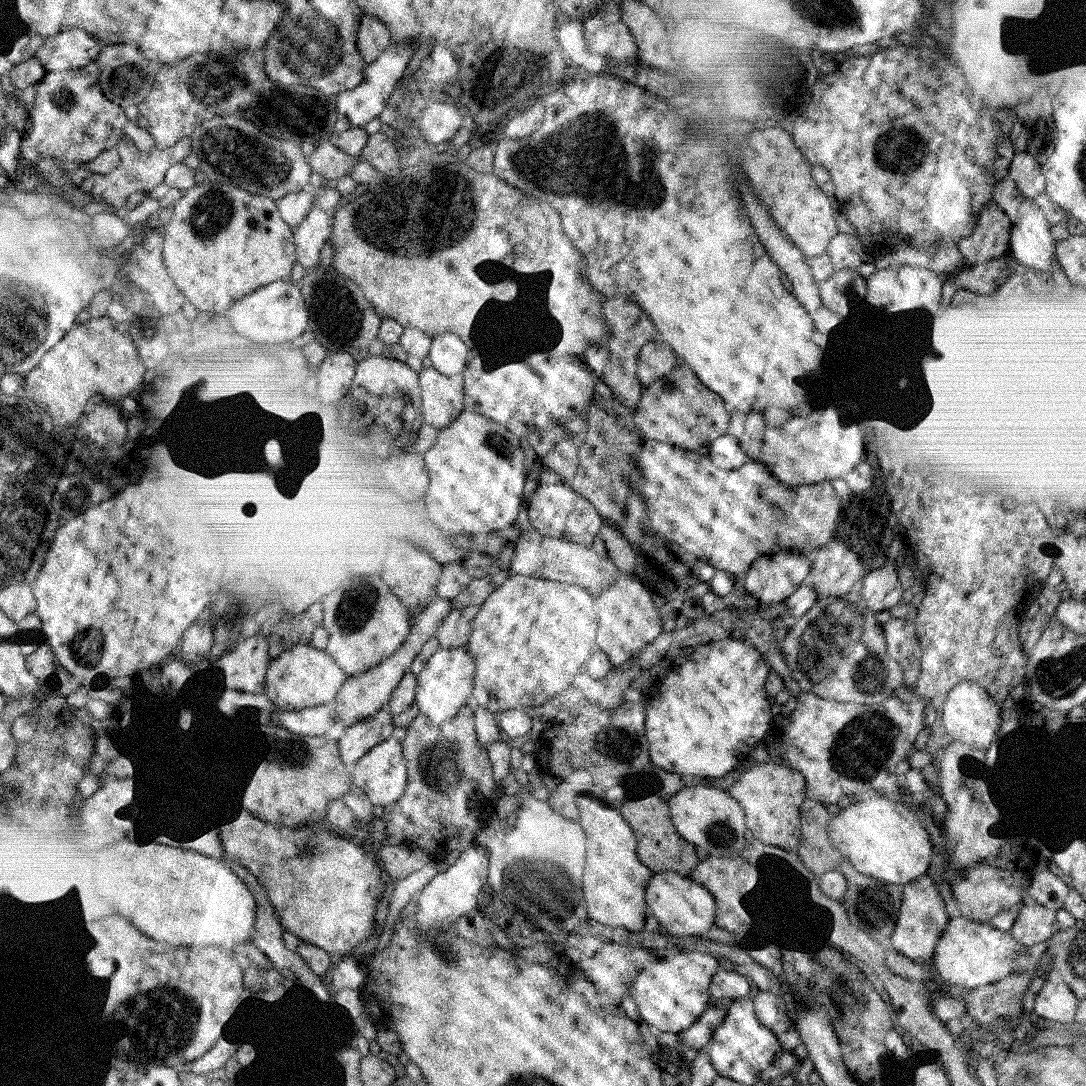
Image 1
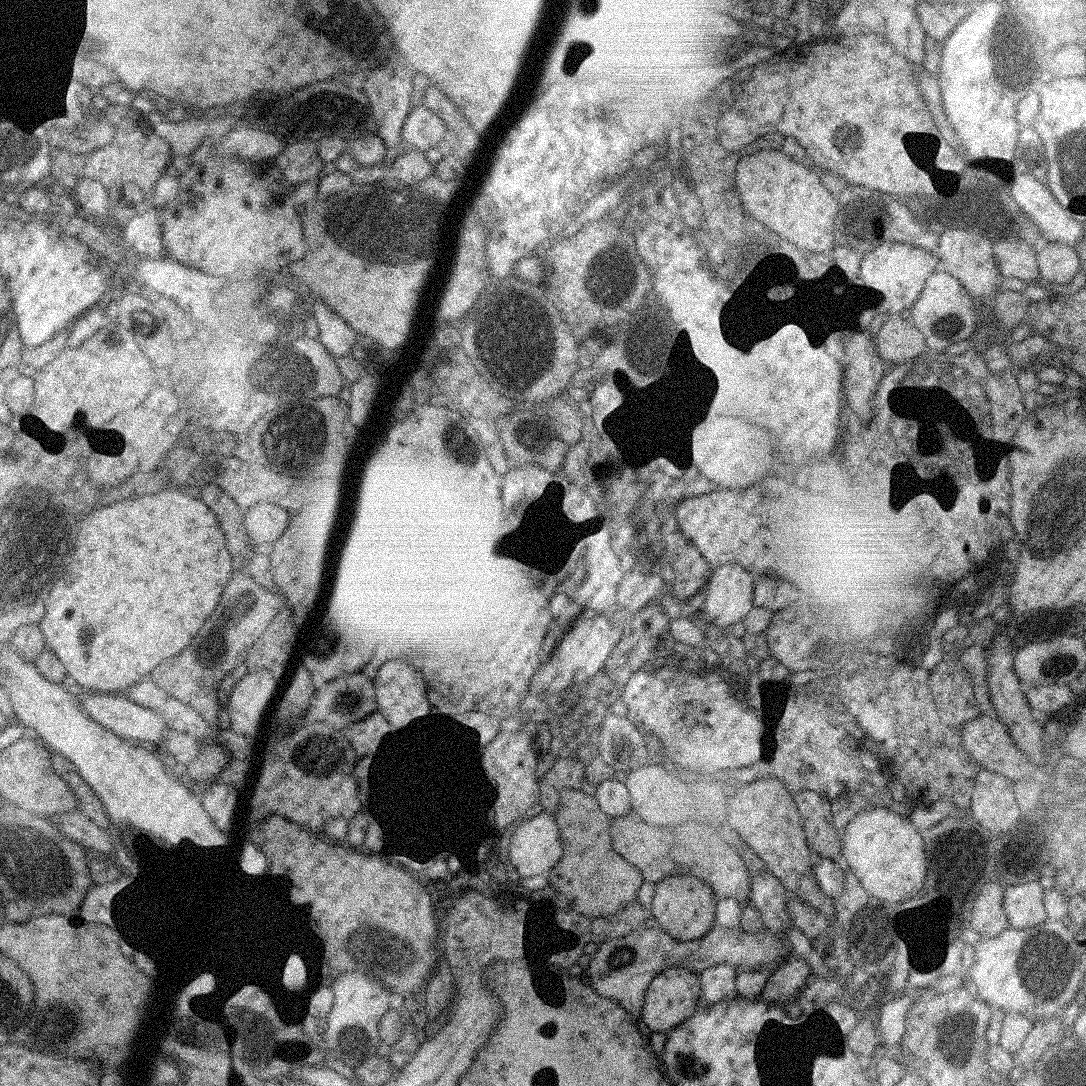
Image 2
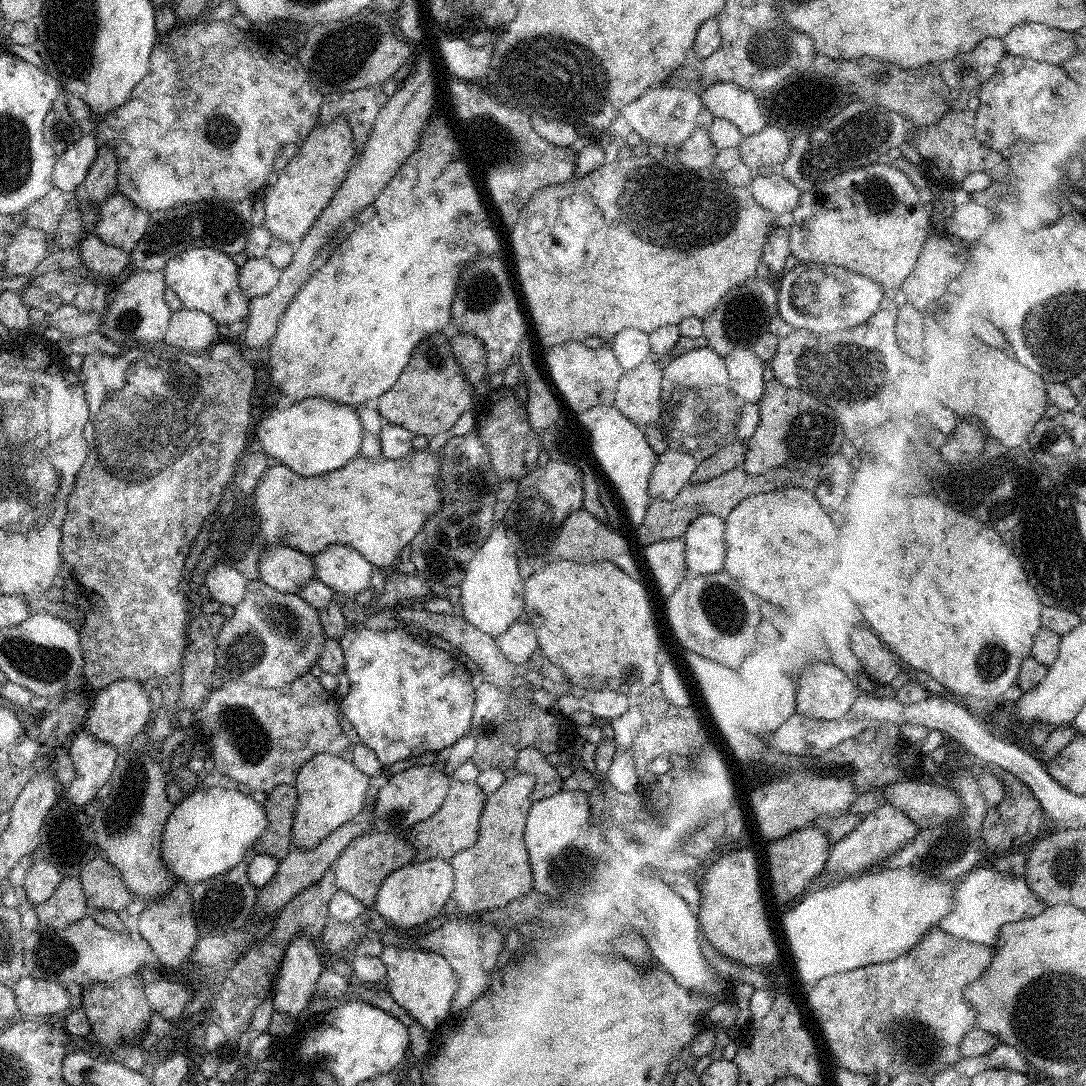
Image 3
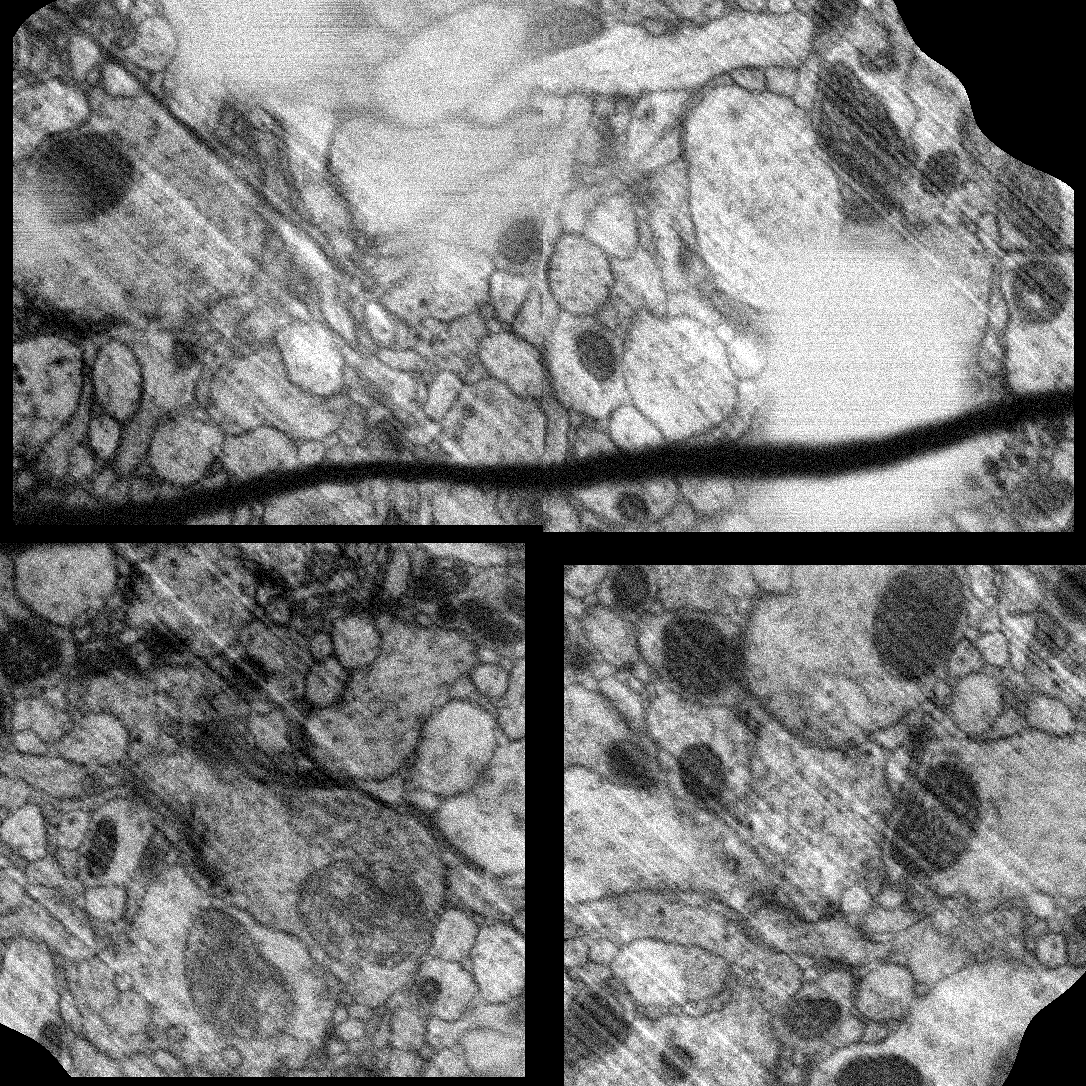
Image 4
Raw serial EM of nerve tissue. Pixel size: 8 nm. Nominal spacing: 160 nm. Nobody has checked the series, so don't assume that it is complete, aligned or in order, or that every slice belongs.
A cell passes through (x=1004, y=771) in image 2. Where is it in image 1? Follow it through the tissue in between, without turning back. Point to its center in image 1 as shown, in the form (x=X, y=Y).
(x=970, y=716)

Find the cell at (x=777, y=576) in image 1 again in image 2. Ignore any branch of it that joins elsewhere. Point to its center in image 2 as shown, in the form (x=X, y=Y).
(x=730, y=597)

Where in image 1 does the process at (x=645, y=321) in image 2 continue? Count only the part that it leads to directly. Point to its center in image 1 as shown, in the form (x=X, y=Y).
(x=678, y=410)

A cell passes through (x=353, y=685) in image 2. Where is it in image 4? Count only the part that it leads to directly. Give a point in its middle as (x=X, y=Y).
(x=529, y=325)

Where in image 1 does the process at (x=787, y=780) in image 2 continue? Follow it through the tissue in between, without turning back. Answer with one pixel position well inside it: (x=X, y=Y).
(x=843, y=749)

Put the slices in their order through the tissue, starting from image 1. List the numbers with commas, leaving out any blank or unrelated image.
1, 3, 4, 2

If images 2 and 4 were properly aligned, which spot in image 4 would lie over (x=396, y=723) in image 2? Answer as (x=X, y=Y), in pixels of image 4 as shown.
(x=498, y=327)

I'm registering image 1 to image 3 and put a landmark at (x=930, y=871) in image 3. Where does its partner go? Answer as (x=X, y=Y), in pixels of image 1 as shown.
(x=137, y=856)

